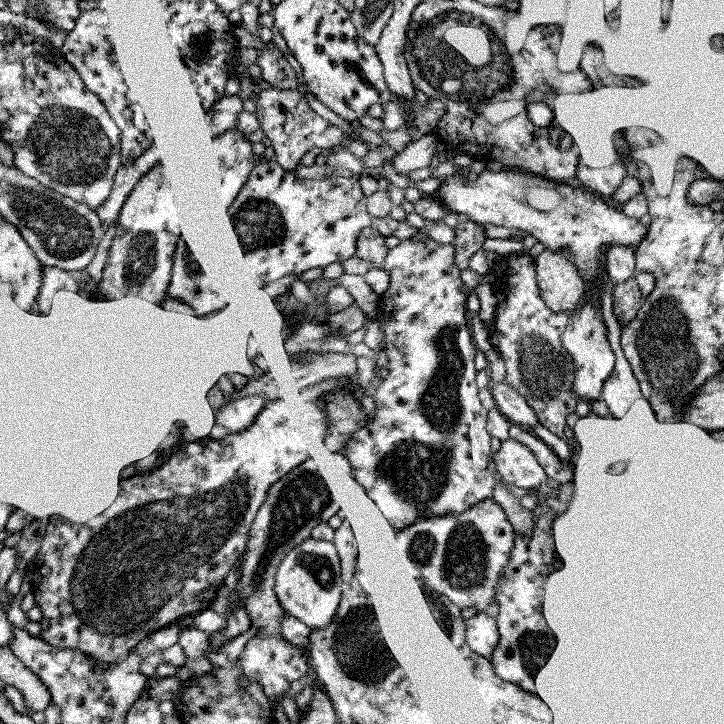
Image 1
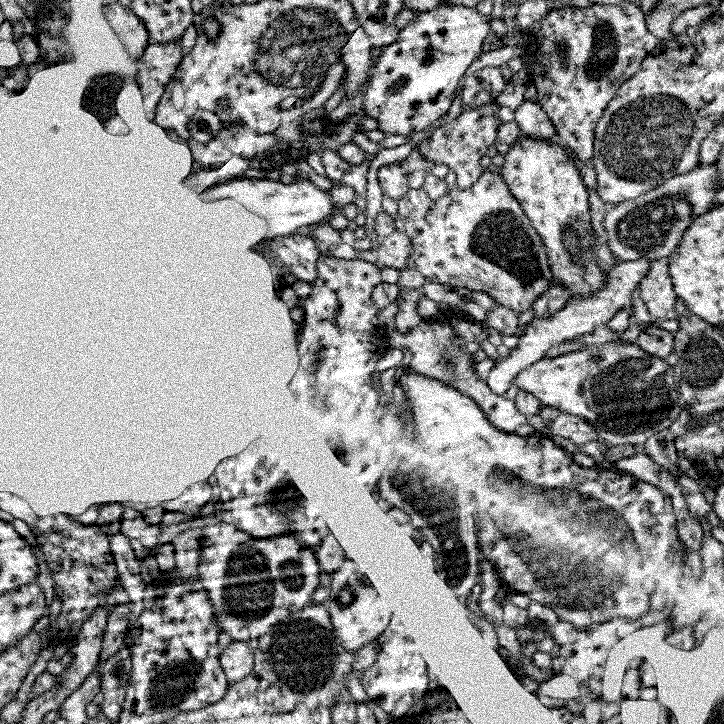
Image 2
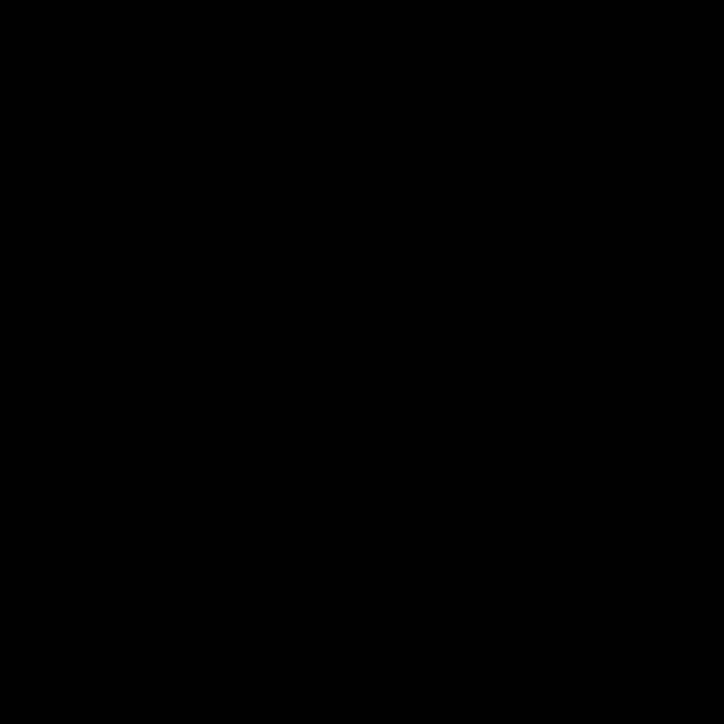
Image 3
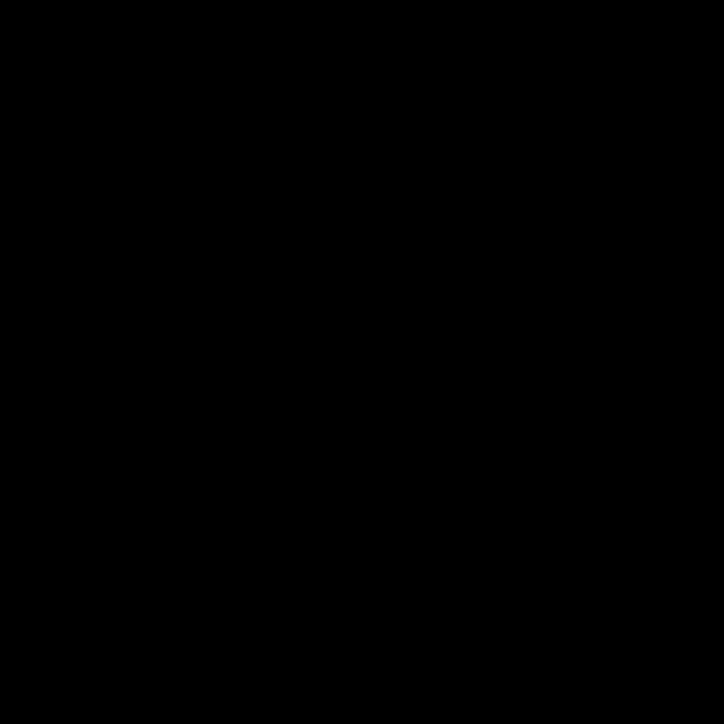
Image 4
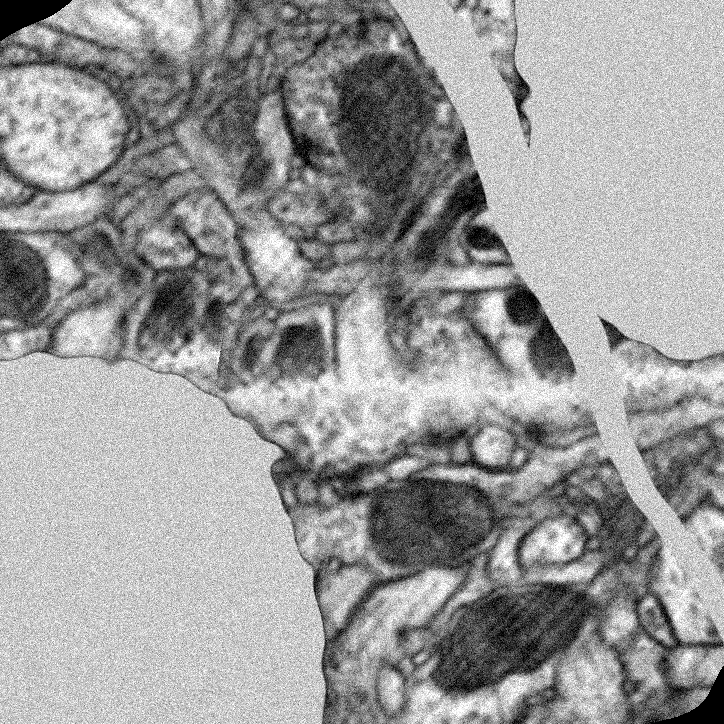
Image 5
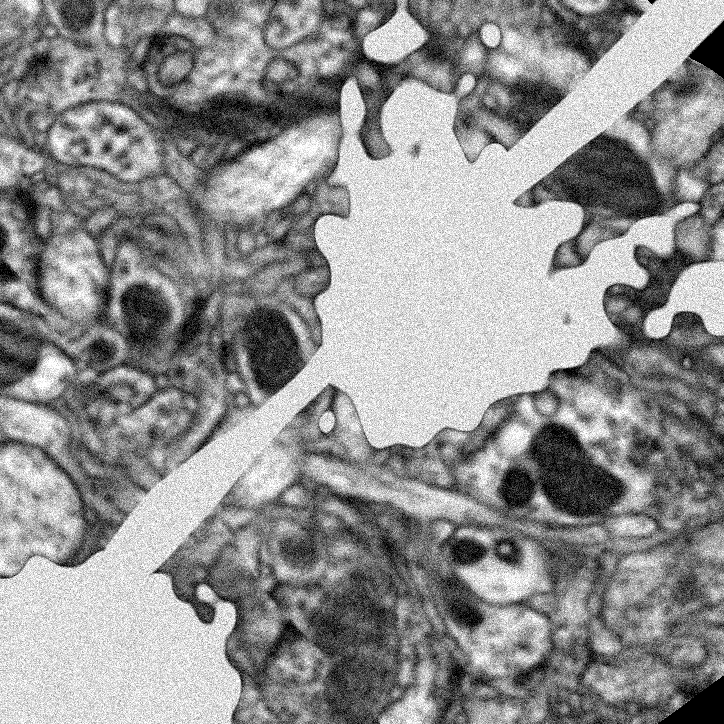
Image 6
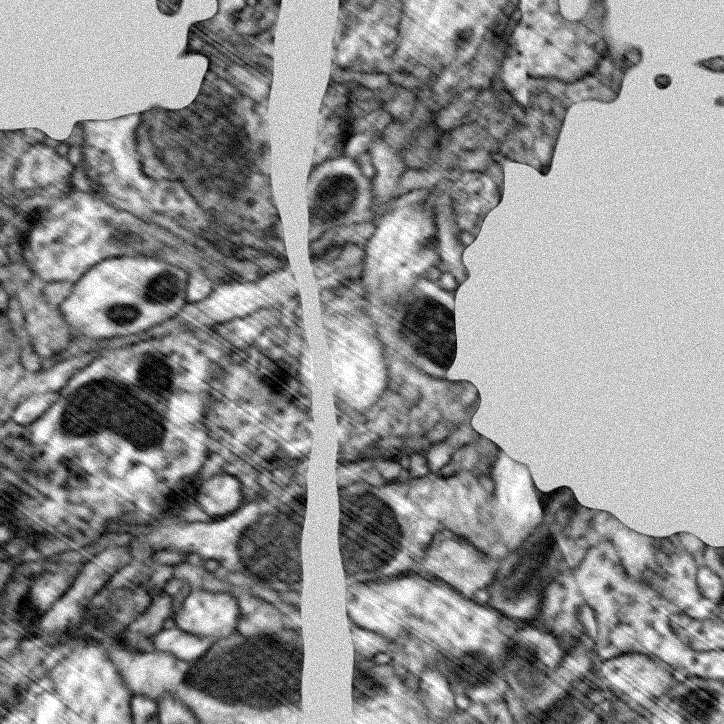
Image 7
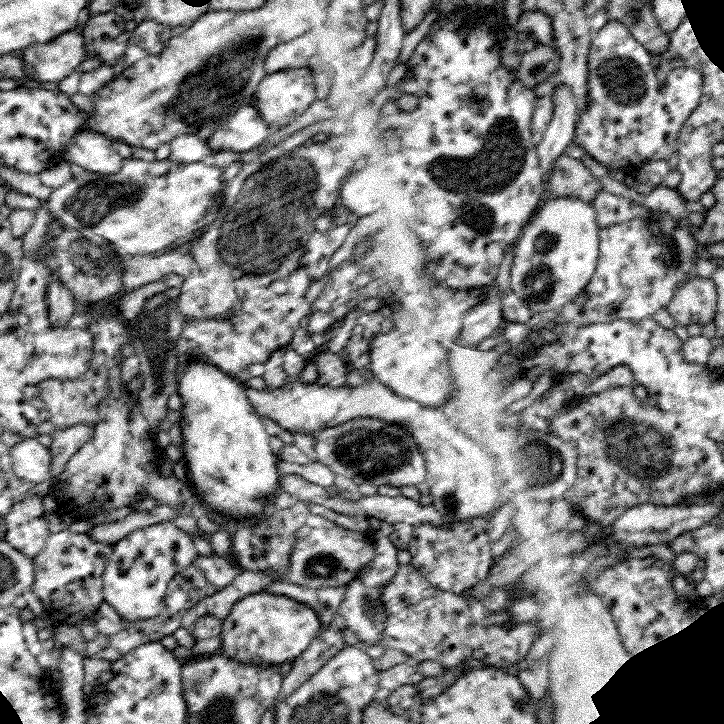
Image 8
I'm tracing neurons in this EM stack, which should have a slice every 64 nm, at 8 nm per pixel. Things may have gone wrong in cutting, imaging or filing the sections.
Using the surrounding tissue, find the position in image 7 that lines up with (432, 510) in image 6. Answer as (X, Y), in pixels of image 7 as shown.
(218, 301)

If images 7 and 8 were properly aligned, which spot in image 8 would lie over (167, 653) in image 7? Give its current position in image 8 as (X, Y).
(294, 39)

